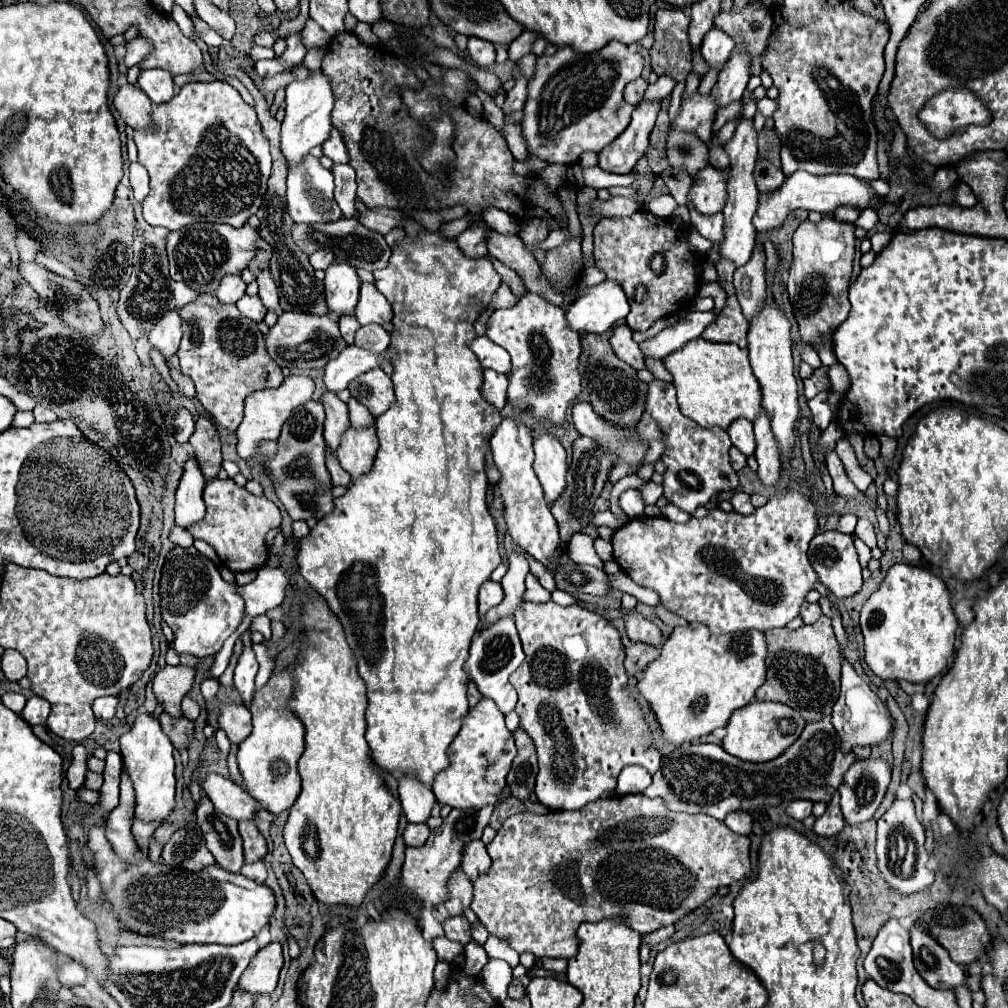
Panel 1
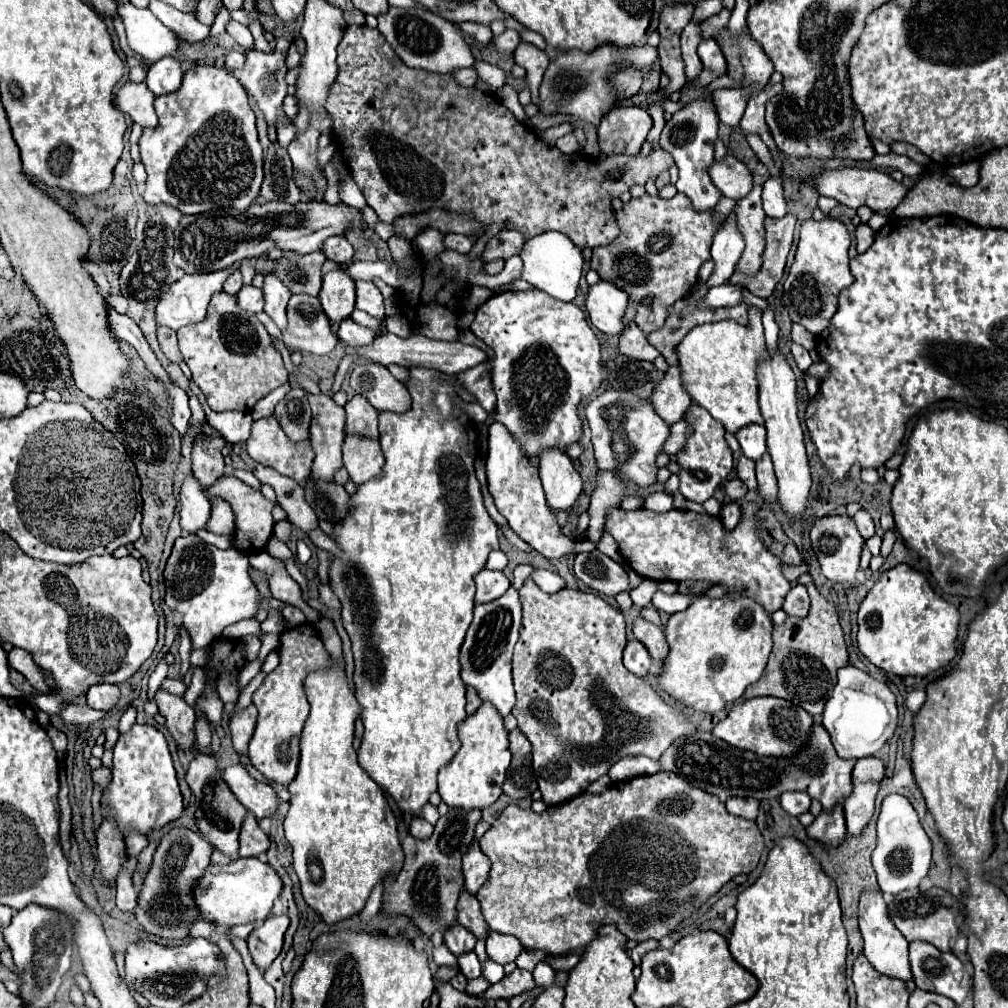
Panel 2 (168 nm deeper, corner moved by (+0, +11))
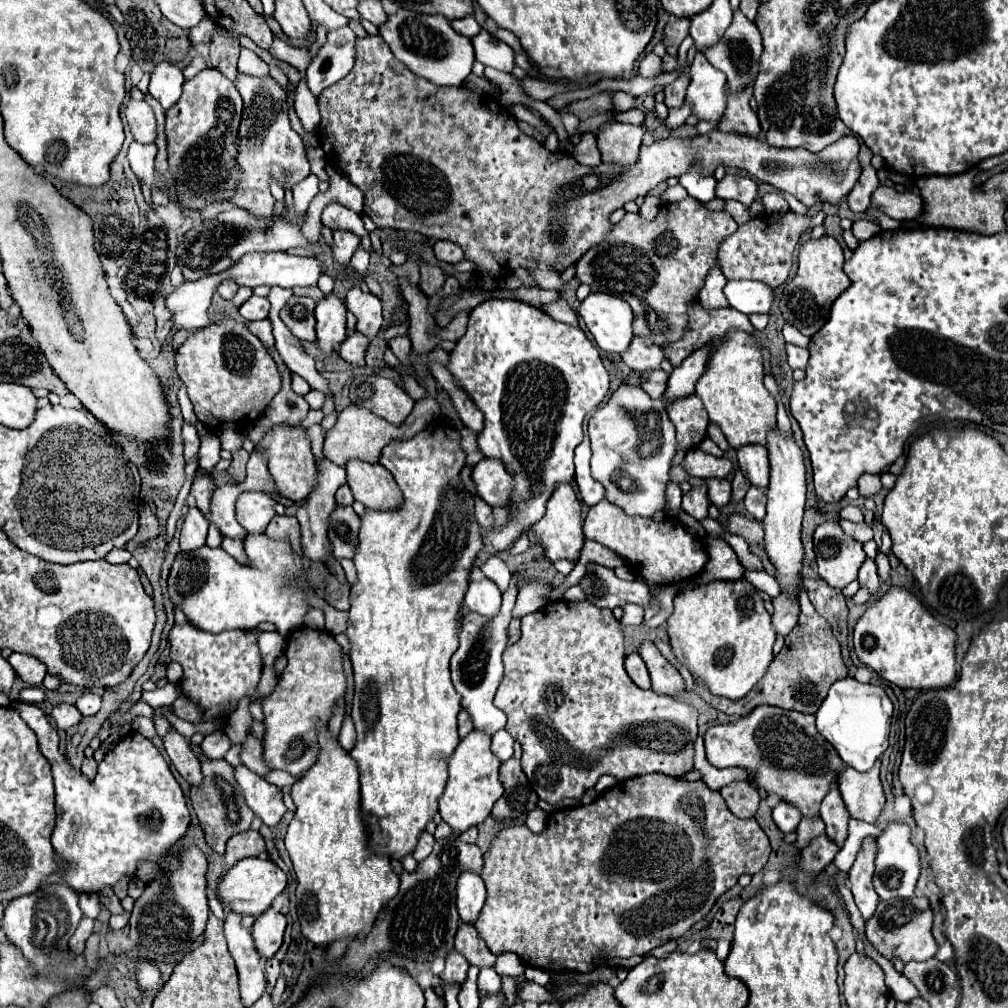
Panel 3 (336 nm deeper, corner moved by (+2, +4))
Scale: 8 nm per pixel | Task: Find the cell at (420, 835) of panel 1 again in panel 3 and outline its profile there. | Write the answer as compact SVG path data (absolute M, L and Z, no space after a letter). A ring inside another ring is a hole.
M422 833L420 835L420 839L418 839L418 843L416 843L416 849L414 849L414 859L416 861L424 861L428 855L430 855L430 851L432 851L432 845L434 845L434 837L430 835L430 833Z

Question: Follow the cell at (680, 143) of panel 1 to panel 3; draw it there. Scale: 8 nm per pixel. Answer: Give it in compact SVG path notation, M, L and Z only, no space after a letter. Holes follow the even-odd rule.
M694 167L694 169L690 169L690 173L680 175L680 185L688 191L690 197L694 197L702 203L708 203L716 197L714 195L716 179L714 179L714 175L704 175L702 167Z

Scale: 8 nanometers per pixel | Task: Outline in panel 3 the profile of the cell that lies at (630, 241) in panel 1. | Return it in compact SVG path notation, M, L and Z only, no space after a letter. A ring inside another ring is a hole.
M686 197L678 203L664 203L656 219L646 221L638 213L626 213L620 223L614 225L612 233L600 245L594 245L586 251L576 263L576 277L580 283L592 287L592 291L602 291L616 295L630 303L634 311L634 335L648 337L654 345L664 347L672 341L678 341L686 327L686 309L696 299L698 291L704 285L704 277L716 263L716 251L720 243L736 233L738 225L726 211L710 211L692 197Z

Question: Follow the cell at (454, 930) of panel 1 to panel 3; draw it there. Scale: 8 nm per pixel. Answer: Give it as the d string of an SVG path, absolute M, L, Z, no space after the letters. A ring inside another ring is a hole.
M452 951L448 957L446 957L446 969L442 971L440 979L444 981L454 981L454 983L464 983L466 979L466 973L468 973L468 963L466 959L458 953L458 951Z

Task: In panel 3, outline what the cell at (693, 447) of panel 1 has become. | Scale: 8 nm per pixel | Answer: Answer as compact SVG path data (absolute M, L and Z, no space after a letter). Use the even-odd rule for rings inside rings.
M706 481L700 487L692 487L688 493L684 493L682 509L698 521L708 515L708 483Z

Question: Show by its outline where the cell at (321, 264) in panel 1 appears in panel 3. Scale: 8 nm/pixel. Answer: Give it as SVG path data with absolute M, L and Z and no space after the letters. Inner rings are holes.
M334 231L334 243L332 243L332 255L334 261L340 265L348 265L350 257L354 255L356 247L360 243L360 237L354 235L352 231Z

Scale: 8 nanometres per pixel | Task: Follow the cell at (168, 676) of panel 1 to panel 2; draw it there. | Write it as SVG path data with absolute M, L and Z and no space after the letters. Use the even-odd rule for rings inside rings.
M158 690L154 696L158 712L166 718L166 728L170 730L176 746L180 750L192 750L194 746L194 708L186 704L184 698Z

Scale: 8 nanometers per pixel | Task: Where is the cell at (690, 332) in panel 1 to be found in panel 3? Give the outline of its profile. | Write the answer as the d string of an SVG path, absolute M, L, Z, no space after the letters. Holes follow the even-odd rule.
M728 281L724 287L728 305L744 315L768 313L772 305L772 289L758 281Z

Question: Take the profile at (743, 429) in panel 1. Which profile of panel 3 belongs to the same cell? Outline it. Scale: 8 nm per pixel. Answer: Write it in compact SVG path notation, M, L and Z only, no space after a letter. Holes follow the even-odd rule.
M742 445L738 451L738 463L742 473L752 485L766 487L768 485L768 451L764 445Z

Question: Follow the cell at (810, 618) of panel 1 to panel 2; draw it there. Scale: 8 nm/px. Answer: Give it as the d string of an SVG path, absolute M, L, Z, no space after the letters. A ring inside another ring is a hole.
M796 584L788 590L786 594L786 600L784 600L784 606L782 610L788 614L788 616L798 616L798 618L804 618L808 614L808 608L810 608L810 598L808 598L808 592L802 584Z

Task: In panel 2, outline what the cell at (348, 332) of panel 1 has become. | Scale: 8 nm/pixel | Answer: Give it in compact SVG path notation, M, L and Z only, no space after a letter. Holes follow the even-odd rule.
M346 318L340 322L338 328L338 338L346 344L346 346L366 346L376 338L376 332L370 328L364 328L360 324L356 324L352 318Z

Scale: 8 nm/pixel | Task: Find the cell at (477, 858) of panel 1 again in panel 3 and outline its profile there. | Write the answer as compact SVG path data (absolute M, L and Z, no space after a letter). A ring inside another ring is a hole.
M464 871L458 879L458 913L460 919L466 923L474 923L480 915L480 909L486 899L486 887L480 875L472 871Z

